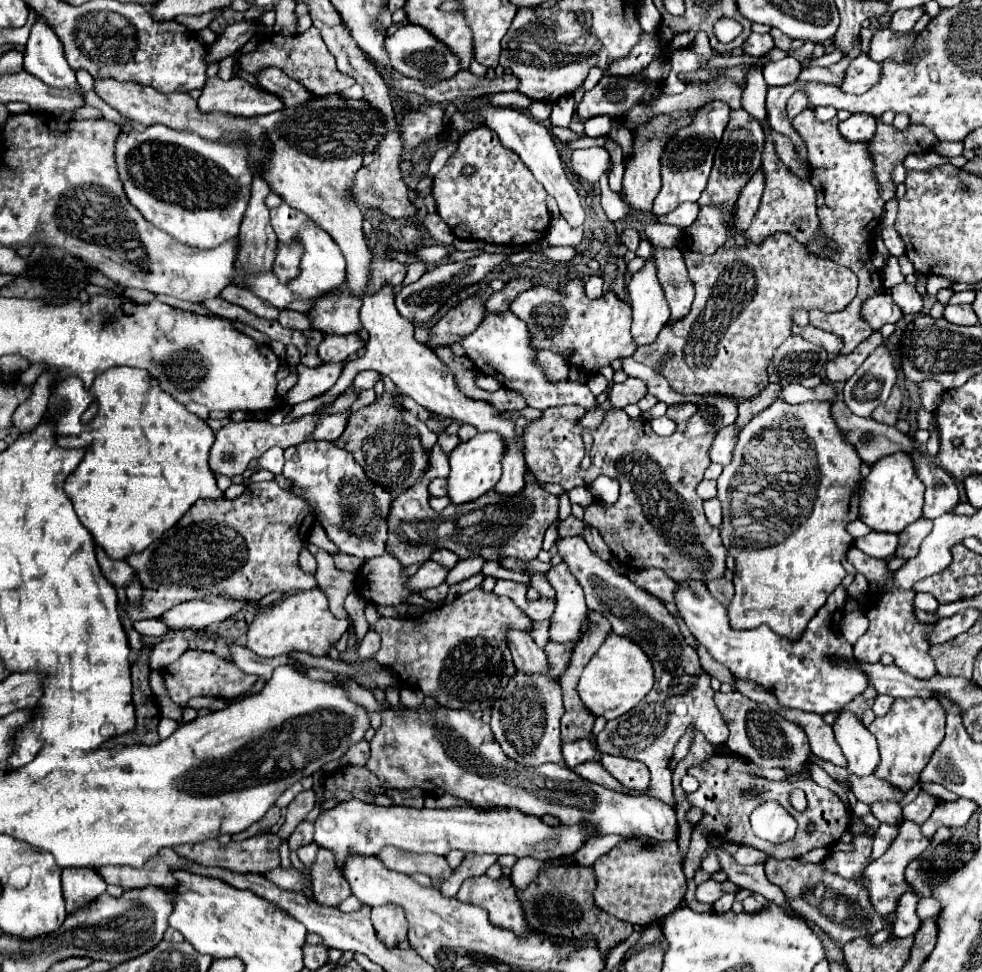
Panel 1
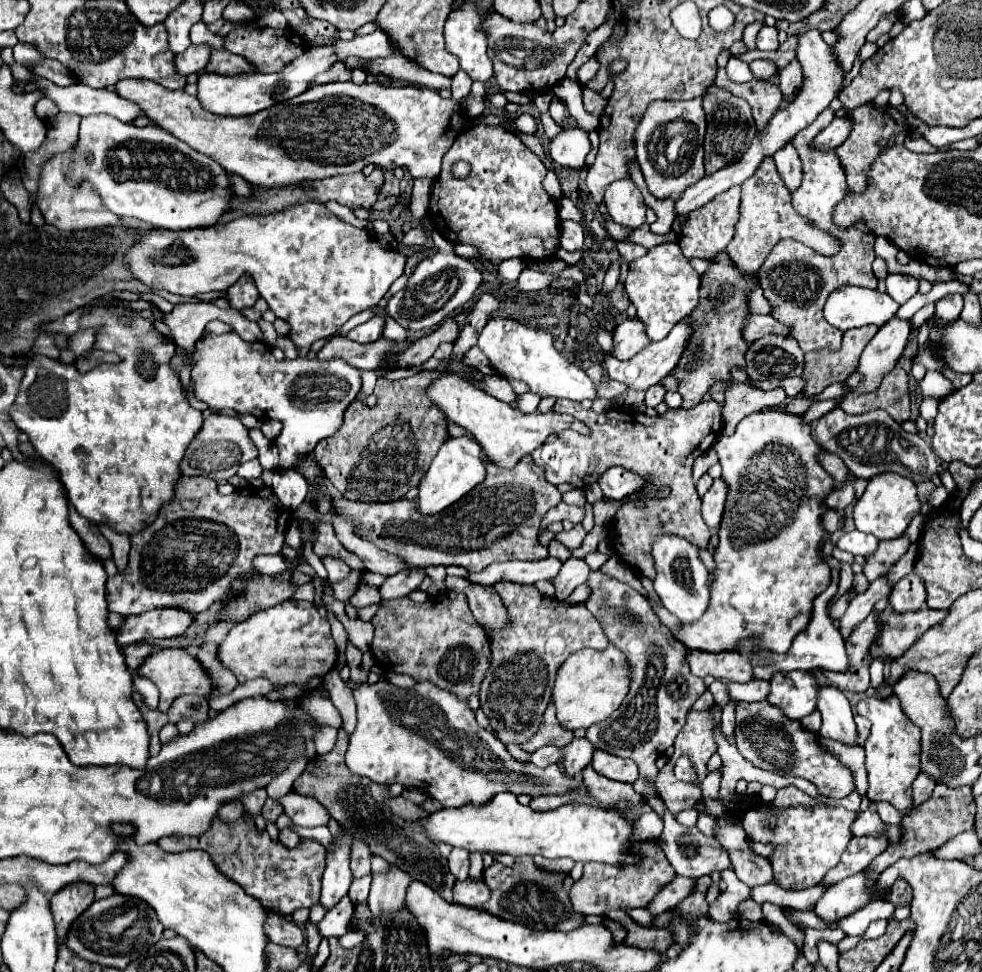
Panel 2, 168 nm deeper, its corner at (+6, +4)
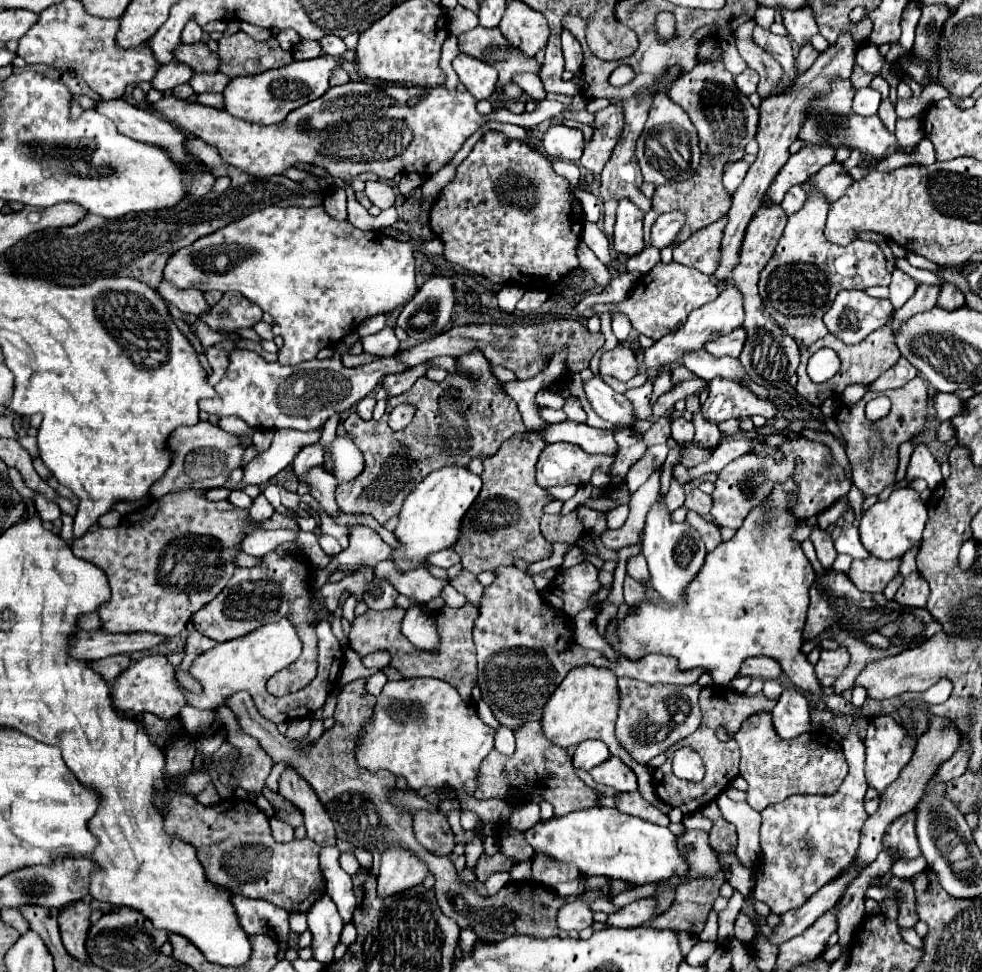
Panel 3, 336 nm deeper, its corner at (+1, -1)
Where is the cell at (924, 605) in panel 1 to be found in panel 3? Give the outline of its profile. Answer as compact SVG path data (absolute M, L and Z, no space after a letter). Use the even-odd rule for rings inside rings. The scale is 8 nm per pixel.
M915 571L903 581L901 589L895 595L895 601L901 605L907 605L907 607L923 607L927 603L927 597L929 597L929 585Z

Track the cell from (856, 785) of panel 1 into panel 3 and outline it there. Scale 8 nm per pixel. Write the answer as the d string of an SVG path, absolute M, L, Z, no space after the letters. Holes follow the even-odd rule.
M771 713L749 717L735 733L735 741L741 747L741 777L747 781L747 803L755 811L763 811L767 805L795 793L833 795L847 775L847 761L835 739L827 733L807 733L783 741L771 725Z

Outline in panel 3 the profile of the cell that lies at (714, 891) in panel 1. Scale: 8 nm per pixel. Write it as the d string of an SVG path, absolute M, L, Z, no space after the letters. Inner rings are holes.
M639 899L635 903L629 903L621 907L619 911L611 913L605 921L607 927L637 927L647 923L655 915L655 901L653 899Z

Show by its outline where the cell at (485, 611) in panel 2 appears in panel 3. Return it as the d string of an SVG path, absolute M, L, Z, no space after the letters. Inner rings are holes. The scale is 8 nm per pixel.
M461 569L461 573L457 577L453 577L449 581L461 595L467 597L469 603L473 603L475 607L481 605L481 595L483 595L483 587L479 585L477 577L473 573L469 573L467 569Z

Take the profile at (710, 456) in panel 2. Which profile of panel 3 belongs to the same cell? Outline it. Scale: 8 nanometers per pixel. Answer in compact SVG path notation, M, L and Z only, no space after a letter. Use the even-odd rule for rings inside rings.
M691 511L687 517L689 517L689 523L701 531L703 541L707 545L707 551L713 551L721 543L721 527L715 525L715 523L703 521L695 511Z

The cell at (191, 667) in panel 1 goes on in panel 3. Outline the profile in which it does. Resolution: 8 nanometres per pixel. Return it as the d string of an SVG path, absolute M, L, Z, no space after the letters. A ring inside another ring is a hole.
M149 655L139 659L137 663L131 663L127 671L123 671L111 685L111 697L113 705L119 713L139 717L143 713L153 713L159 719L173 719L181 707L185 707L185 695L181 685L175 679L175 667L167 663L163 655Z

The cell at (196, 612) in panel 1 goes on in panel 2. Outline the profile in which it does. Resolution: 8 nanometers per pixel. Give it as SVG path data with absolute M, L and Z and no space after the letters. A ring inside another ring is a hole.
M156 608L144 612L142 616L128 616L124 626L116 630L116 640L120 646L126 646L142 640L174 638L184 634L194 618L194 612L178 612L178 608Z

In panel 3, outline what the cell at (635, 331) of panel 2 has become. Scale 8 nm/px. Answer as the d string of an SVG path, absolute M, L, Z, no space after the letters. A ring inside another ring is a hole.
M617 345L611 351L605 351L599 361L599 373L615 377L619 381L629 381L639 371L639 361L631 349L625 345Z

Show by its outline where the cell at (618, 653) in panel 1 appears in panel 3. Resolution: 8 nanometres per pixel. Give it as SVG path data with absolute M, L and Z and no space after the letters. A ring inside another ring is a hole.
M591 665L573 669L571 673L567 673L567 677L561 681L561 685L555 689L555 693L549 697L547 705L543 707L543 715L541 715L543 735L547 737L547 741L551 741L553 745L559 745L563 749L569 749L571 745L579 745L587 739L603 741L609 747L611 755L619 757L627 767L633 769L633 773L637 775L641 797L645 801L649 801L651 805L655 805L657 809L661 809L663 813L667 813L672 807L659 801L655 787L651 785L651 775L649 775L647 765L639 765L637 761L633 761L633 757L625 749L621 749L621 745L615 737L617 709L619 709L619 689L617 689L617 677L613 671L597 669Z

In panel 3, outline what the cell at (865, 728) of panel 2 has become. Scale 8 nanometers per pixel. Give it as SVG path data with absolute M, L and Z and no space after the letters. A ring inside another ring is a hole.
M855 725L851 727L851 733L843 737L841 747L843 747L843 753L845 753L845 759L849 765L849 773L835 795L795 794L795 797L787 797L785 801L769 805L767 809L761 811L761 817L763 817L761 857L759 857L759 865L755 869L757 895L753 889L753 897L767 903L771 907L771 913L783 915L789 909L801 907L807 901L807 897L817 893L823 885L827 885L827 881L833 881L835 877L839 877L839 873L843 873L843 867L847 867L847 865L851 865L851 861L855 861L855 853L859 849L859 833L861 833L865 819L869 817L863 809L863 799L865 799L865 791L867 791L865 743L857 737Z

